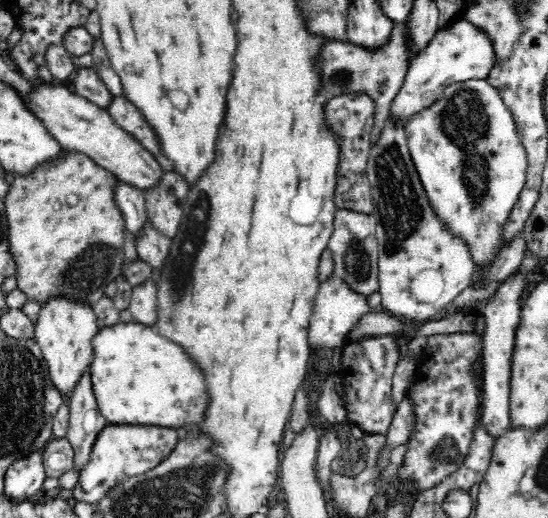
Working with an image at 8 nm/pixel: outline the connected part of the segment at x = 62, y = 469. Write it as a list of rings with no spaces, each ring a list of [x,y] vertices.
[[[67,436],[53,437],[42,451],[43,465],[49,477],[59,478],[60,475],[73,468],[74,451]]]

